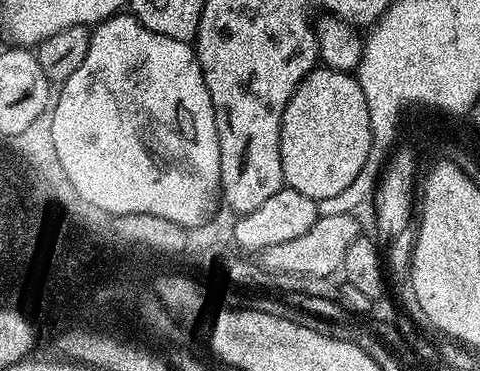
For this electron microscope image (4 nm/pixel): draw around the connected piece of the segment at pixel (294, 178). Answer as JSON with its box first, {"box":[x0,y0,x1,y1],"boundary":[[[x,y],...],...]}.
{"box":[279,67,372,202],"boundary":[[[324,67],[312,69],[291,95],[281,116],[279,155],[285,185],[315,202],[331,199],[363,171],[372,146],[371,115],[356,76]]]}

